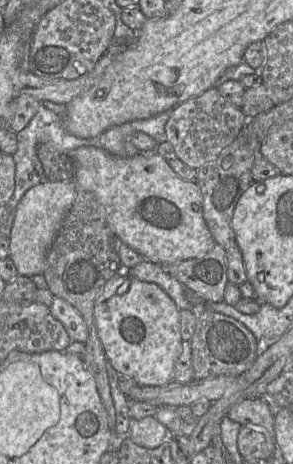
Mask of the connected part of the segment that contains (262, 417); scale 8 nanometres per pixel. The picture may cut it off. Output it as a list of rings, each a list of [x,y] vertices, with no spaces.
[[[260,398],[247,399],[234,405],[226,417],[242,426],[262,426],[275,438],[275,416],[269,405]]]

